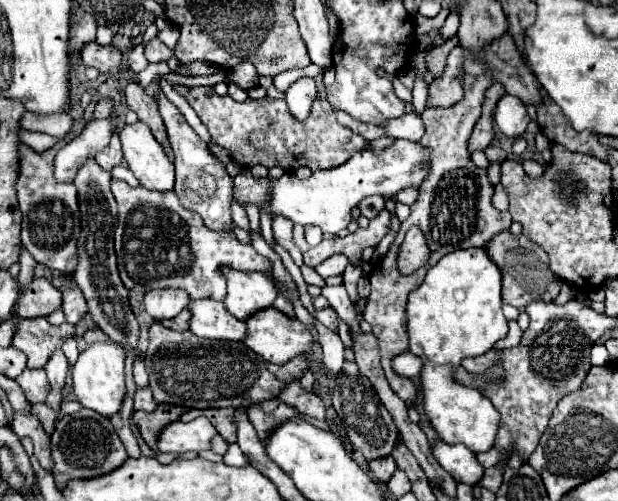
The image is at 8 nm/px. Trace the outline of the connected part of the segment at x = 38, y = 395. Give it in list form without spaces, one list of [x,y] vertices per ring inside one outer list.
[[[26,368],[16,378],[16,382],[22,386],[22,390],[24,390],[24,394],[26,394],[30,404],[44,402],[48,392],[50,392],[50,384],[48,384],[48,378],[46,378],[44,370],[30,370],[30,368]]]

